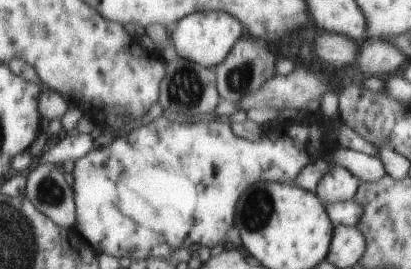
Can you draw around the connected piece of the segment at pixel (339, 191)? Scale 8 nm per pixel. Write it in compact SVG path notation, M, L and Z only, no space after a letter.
M330 163L328 172L315 186L315 194L323 203L351 200L358 190L358 181L344 167Z

